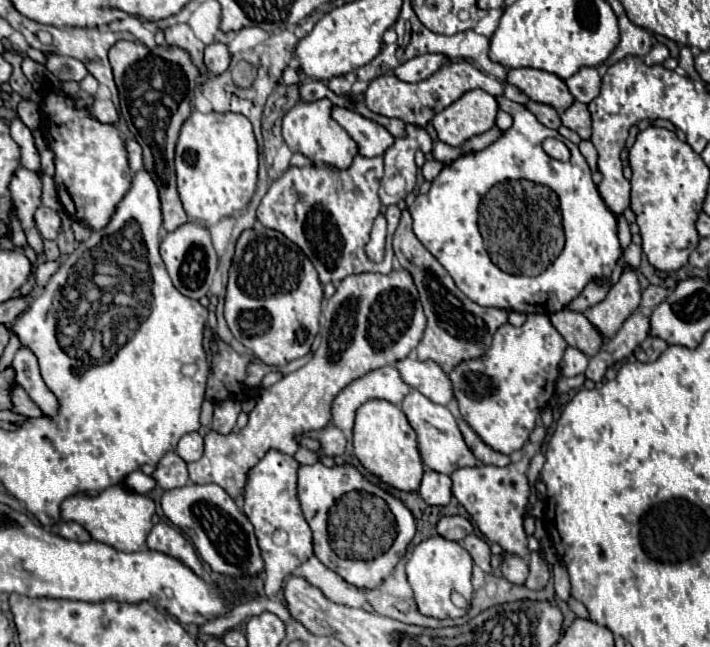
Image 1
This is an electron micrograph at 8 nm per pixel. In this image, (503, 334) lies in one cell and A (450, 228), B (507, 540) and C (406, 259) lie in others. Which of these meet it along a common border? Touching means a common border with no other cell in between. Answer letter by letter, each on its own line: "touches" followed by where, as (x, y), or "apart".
A: touches (538, 313)
B: touches (530, 435)
C: touches (482, 353)

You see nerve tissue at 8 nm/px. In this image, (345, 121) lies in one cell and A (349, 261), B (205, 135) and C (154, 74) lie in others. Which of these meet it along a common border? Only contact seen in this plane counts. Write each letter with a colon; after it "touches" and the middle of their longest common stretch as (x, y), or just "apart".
A: touches (369, 157)
B: apart
C: apart

